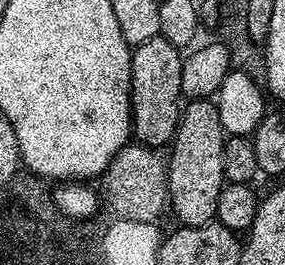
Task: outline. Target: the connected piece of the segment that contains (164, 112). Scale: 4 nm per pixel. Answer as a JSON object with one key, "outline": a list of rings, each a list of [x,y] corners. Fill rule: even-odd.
{"outline":[[[162,35],[145,41],[131,53],[131,129],[134,138],[145,147],[163,149],[174,137],[171,131],[175,122],[175,108],[184,98],[181,89],[180,48],[165,41]]]}

